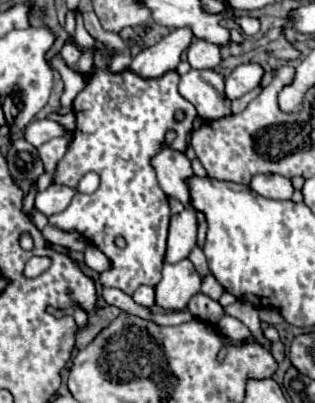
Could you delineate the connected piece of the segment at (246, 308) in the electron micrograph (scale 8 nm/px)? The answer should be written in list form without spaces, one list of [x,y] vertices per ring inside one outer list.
[[[236,301],[234,305],[228,305],[228,307],[224,307],[224,311],[228,313],[228,315],[232,315],[232,317],[236,317],[236,319],[240,319],[250,331],[252,331],[252,335],[258,339],[258,341],[262,341],[264,345],[270,345],[266,339],[264,339],[264,335],[262,335],[262,329],[260,329],[260,319],[258,319],[258,309],[252,305],[252,303],[246,303],[246,301]]]

